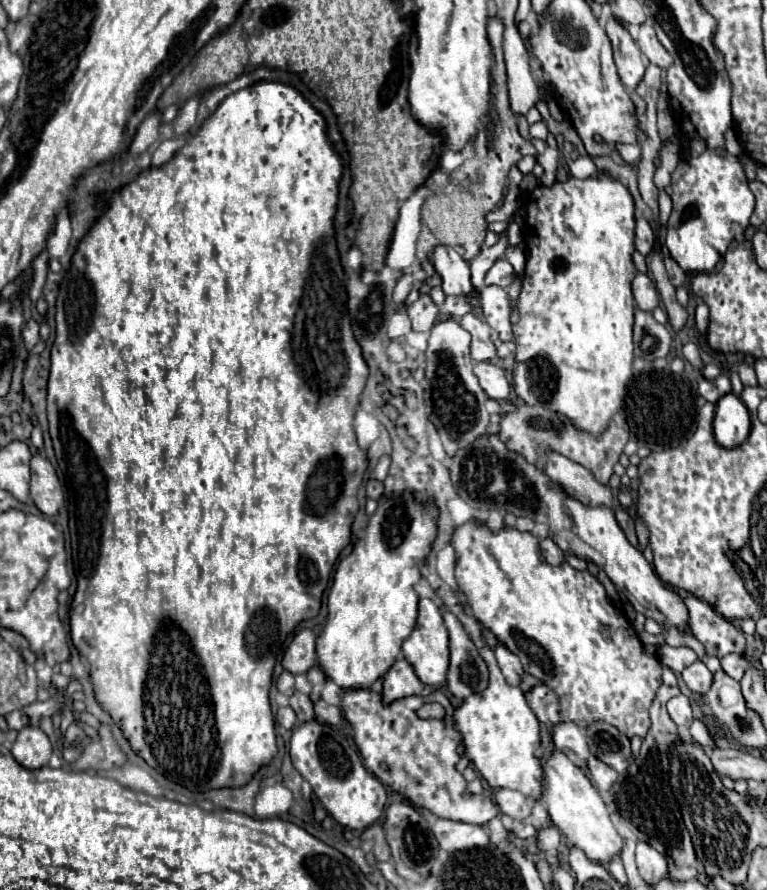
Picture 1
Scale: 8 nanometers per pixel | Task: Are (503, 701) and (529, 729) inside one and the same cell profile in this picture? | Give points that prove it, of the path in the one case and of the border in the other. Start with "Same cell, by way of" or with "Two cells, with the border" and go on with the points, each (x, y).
Same cell, by way of (502, 712), (514, 732)

